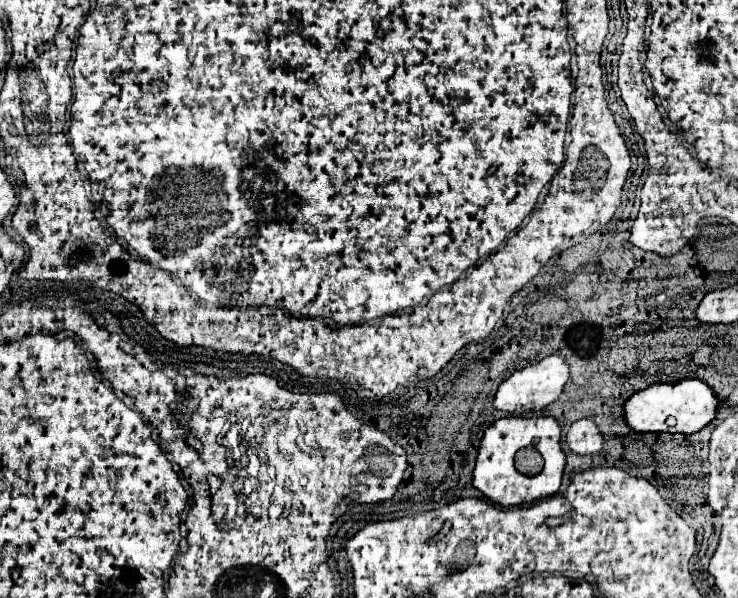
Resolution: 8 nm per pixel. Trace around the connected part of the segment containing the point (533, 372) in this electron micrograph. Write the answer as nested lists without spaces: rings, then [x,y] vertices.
[[[558,355],[544,357],[542,361],[528,365],[522,371],[516,371],[514,375],[510,375],[506,381],[500,383],[500,387],[494,395],[494,409],[506,411],[510,415],[520,415],[524,411],[540,411],[560,397],[568,377],[570,377],[568,363],[562,357],[558,357]]]

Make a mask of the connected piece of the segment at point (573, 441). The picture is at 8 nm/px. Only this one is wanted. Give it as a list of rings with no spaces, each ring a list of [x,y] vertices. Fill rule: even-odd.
[[[580,419],[570,425],[566,443],[576,455],[594,455],[602,451],[604,439],[592,419]]]

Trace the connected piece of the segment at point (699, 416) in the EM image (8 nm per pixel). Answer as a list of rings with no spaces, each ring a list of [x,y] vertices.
[[[686,379],[680,383],[660,383],[650,385],[642,391],[636,391],[630,395],[622,409],[624,409],[624,421],[628,427],[640,433],[694,433],[706,427],[714,419],[714,411],[718,407],[718,399],[714,391],[708,389],[704,381],[698,379]]]

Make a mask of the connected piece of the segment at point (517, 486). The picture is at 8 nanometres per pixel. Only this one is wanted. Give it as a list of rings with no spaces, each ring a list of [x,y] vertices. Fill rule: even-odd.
[[[506,417],[494,421],[482,435],[472,485],[482,491],[492,503],[502,507],[514,507],[532,503],[554,495],[560,489],[564,471],[564,453],[560,449],[560,425],[554,417]],[[522,447],[534,447],[544,459],[542,475],[526,477],[514,469],[514,451]]]

